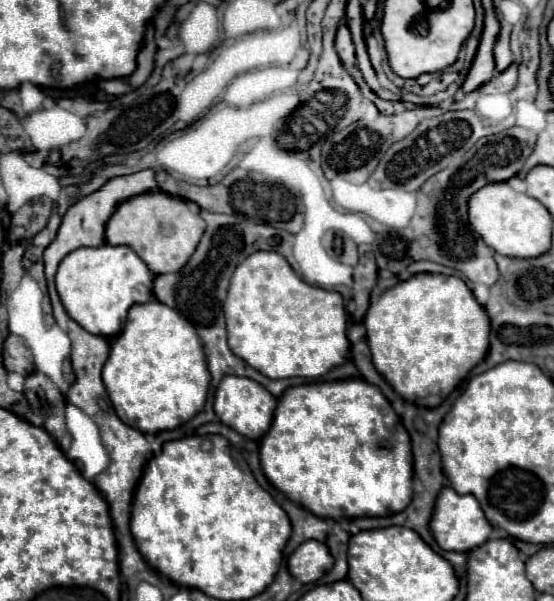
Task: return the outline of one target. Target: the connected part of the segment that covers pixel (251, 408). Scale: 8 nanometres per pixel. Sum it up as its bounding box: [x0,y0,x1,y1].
[215,376,277,440]

